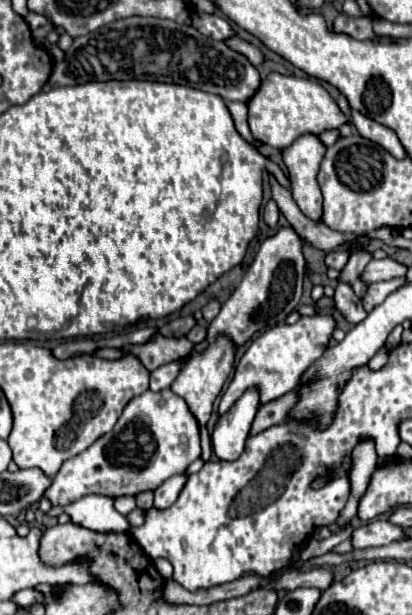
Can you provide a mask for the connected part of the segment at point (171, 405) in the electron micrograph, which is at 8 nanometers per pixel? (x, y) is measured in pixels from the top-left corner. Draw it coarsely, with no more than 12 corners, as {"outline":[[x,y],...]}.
{"outline":[[171,389],[133,397],[45,497],[155,491],[201,457]]}

